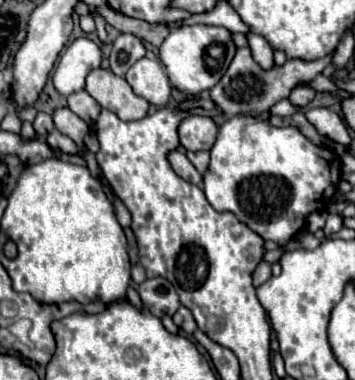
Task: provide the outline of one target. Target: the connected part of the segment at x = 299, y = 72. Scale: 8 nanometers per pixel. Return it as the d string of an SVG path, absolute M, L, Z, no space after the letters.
M240 47L230 63L230 69L224 73L224 77L218 81L218 85L210 91L214 103L218 109L222 109L226 113L226 117L234 117L234 115L258 115L264 111L270 111L270 107L280 101L286 99L292 91L292 87L296 87L296 83L302 81L312 81L326 65L330 65L330 57L318 59L318 61L286 61L284 67L274 67L270 71L264 71L250 55L248 47Z

